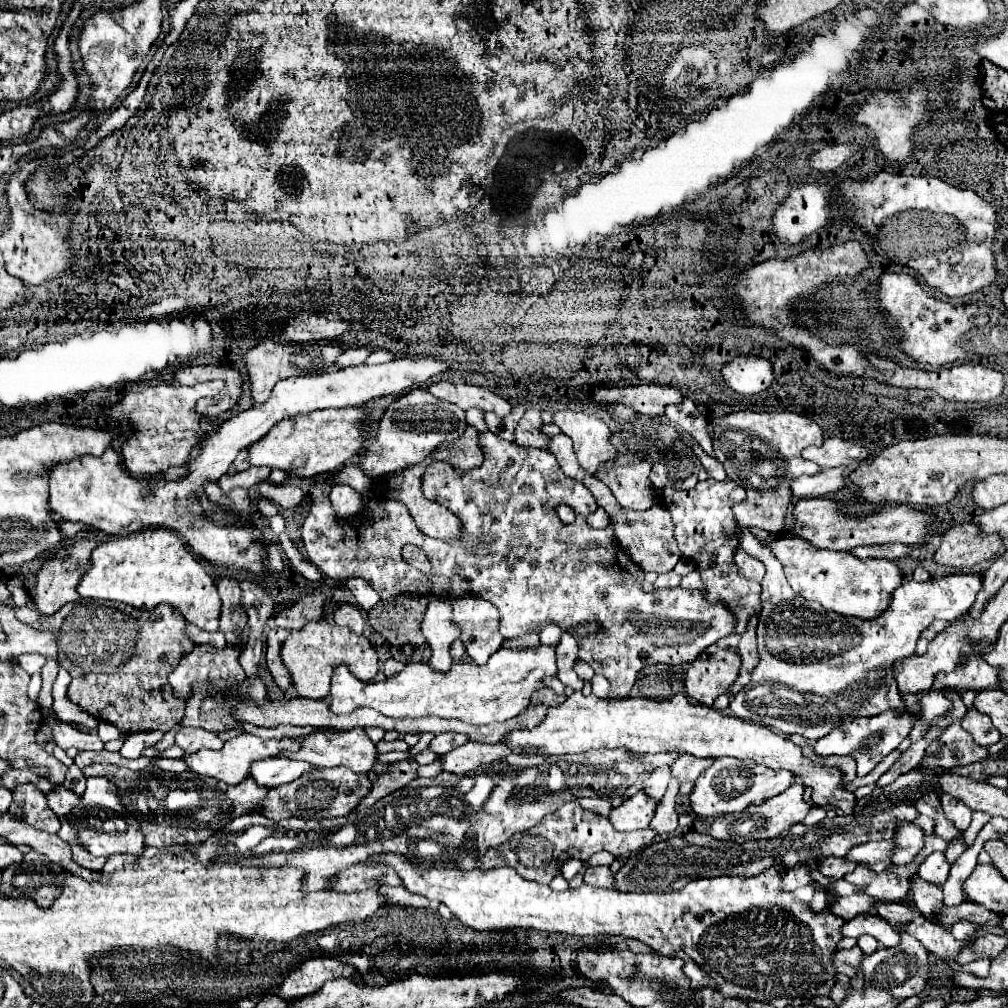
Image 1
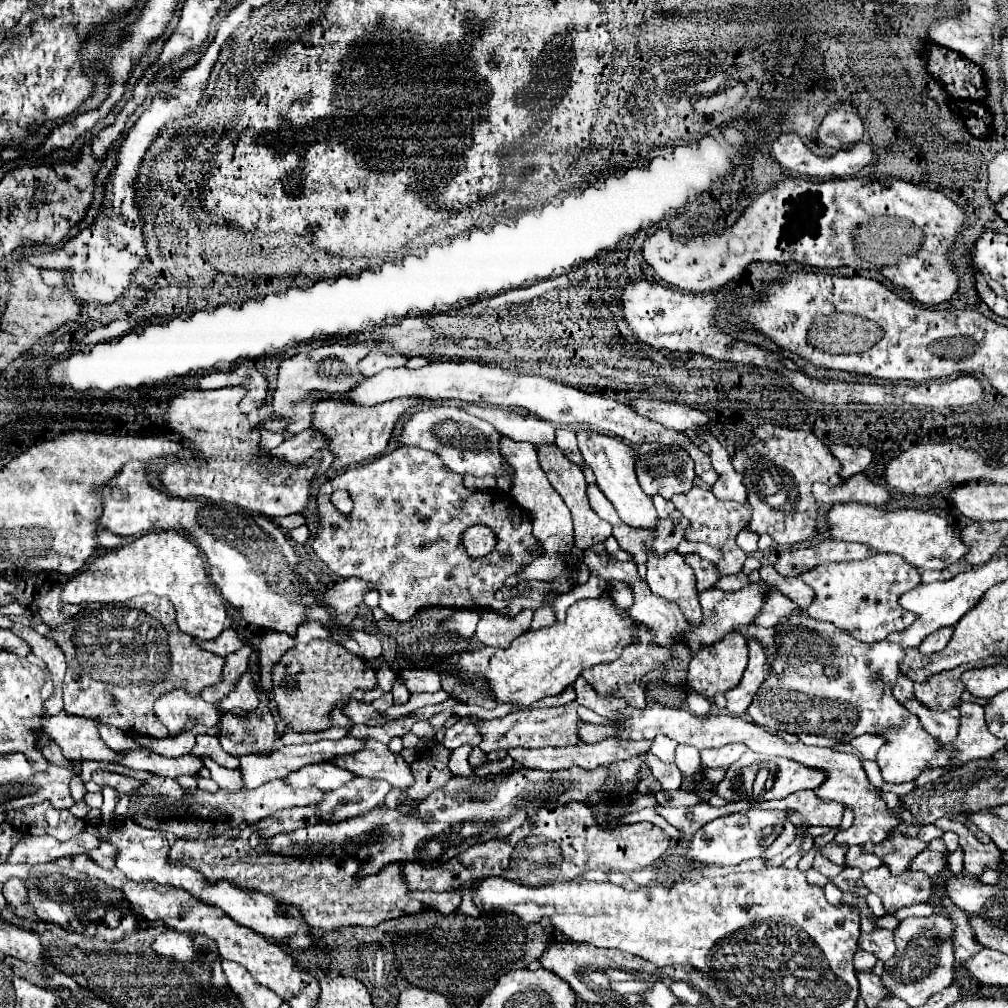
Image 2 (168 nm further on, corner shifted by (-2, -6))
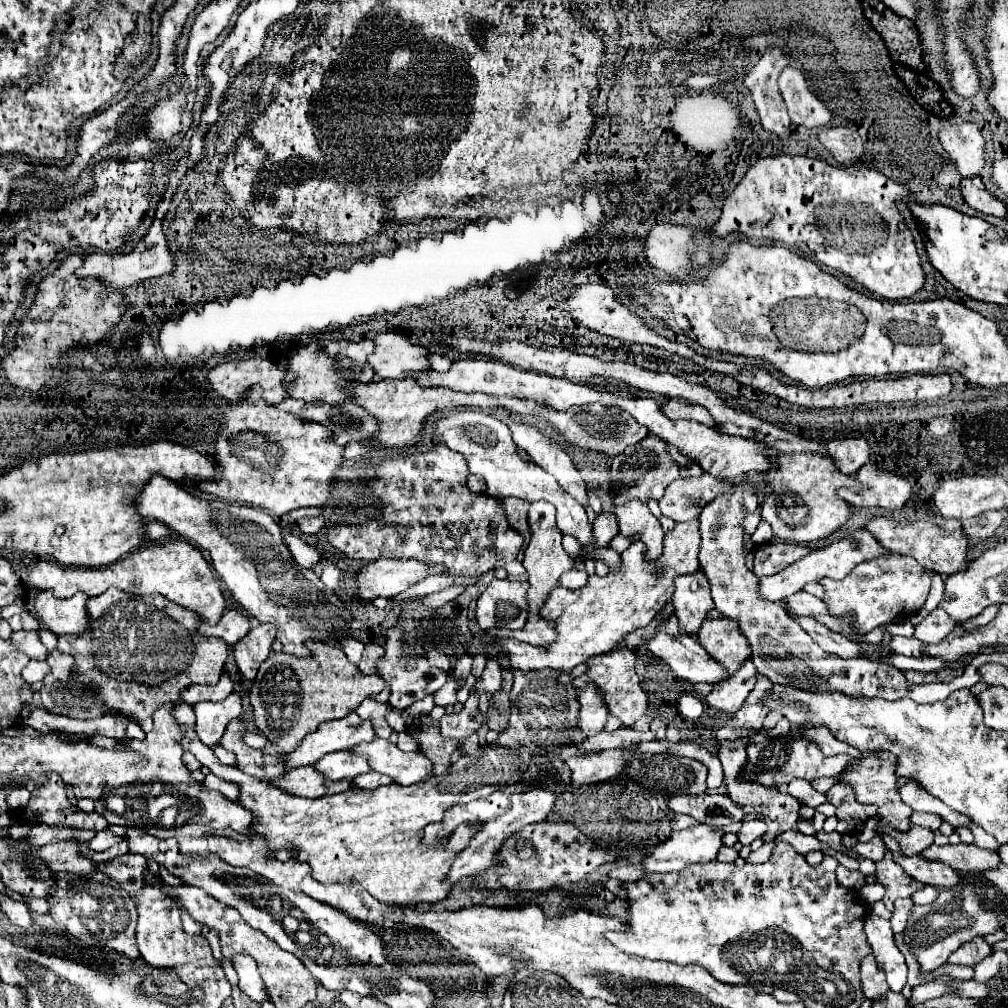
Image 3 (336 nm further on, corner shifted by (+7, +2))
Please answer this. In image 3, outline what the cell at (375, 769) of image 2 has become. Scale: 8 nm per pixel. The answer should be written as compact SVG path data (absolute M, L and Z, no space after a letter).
M379 737L371 743L361 743L359 747L353 747L349 751L355 755L363 755L369 761L371 769L391 777L401 785L423 781L431 775L433 769L433 763L427 757L423 757L419 751L405 753L397 749L397 745L393 745L391 741Z

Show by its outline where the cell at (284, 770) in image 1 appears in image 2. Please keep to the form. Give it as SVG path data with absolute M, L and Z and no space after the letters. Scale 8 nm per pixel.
M316 763L310 767L302 767L300 771L290 773L284 781L294 785L294 787L318 787L322 791L332 791L336 787L342 787L344 783L348 783L350 779L354 779L354 775L342 767L338 767L336 763Z

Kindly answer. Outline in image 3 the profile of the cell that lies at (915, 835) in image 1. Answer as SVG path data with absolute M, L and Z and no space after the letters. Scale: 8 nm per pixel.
M933 843L927 849L923 849L919 855L929 861L945 863L969 875L981 875L985 869L991 869L1001 861L995 851L979 849L977 845L967 845L967 843L959 843L959 845L935 845Z

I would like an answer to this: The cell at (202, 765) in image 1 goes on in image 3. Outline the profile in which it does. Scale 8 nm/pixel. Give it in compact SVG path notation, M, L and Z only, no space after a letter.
M349 713L343 719L323 723L323 727L319 727L315 733L307 735L295 751L285 755L283 765L287 769L313 765L327 753L343 751L371 739L375 739L371 721L361 719L357 713Z

